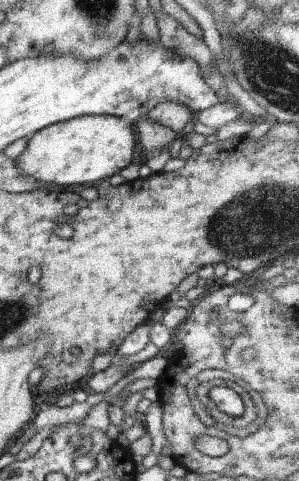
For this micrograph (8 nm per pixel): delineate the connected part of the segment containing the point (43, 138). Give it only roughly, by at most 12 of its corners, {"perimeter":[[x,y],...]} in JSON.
{"perimeter":[[94,114],[32,134],[21,173],[56,185],[133,162],[126,118]]}

